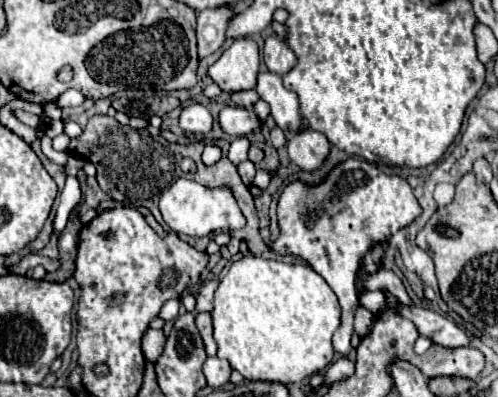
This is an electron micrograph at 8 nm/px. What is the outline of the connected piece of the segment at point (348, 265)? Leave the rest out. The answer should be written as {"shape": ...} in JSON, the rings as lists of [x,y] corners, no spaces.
{"shape":[[[350,157],[332,167],[318,185],[300,179],[288,183],[278,199],[280,237],[272,243],[276,253],[298,255],[320,273],[338,297],[342,307],[340,327],[334,335],[334,349],[340,355],[350,353],[356,307],[356,275],[364,257],[380,241],[390,239],[396,231],[408,227],[422,213],[412,187],[398,175],[386,175],[378,165]]]}

